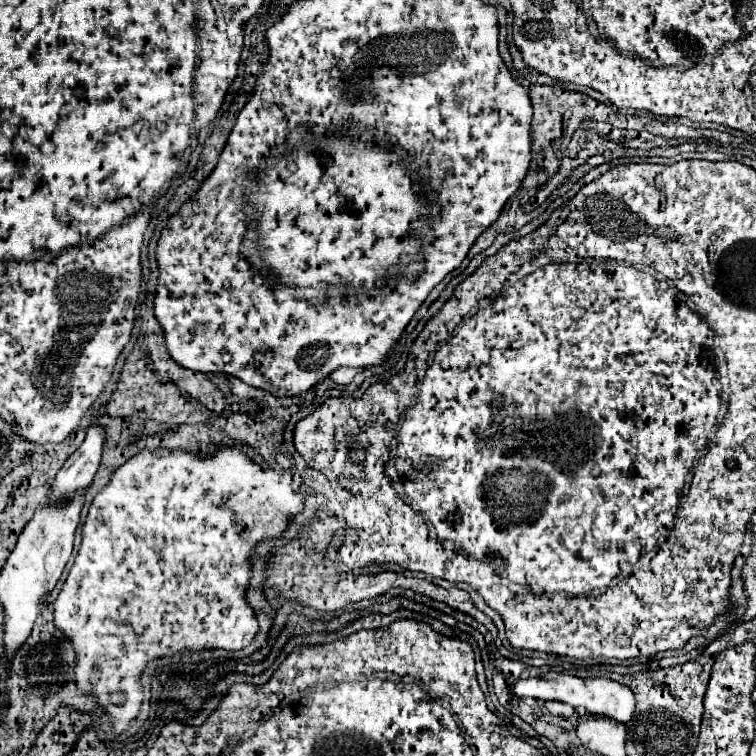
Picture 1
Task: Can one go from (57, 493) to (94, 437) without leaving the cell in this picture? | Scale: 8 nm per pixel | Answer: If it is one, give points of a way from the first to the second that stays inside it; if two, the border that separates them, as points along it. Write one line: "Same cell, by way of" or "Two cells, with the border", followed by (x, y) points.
Same cell, by way of (62, 486)

